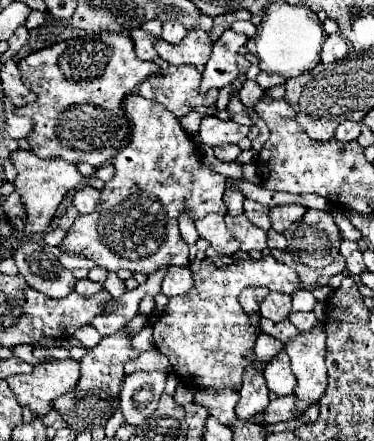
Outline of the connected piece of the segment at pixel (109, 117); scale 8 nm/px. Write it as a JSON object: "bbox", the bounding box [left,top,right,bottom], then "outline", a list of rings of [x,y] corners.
{"bbox":[16,34,158,168],"outline":[[[88,34],[76,40],[64,40],[54,46],[36,50],[20,60],[18,64],[22,72],[22,82],[38,94],[38,100],[30,106],[16,108],[16,114],[30,116],[34,120],[32,132],[28,136],[28,144],[32,152],[38,156],[62,156],[70,162],[88,162],[100,168],[104,162],[110,162],[118,150],[122,150],[130,136],[130,124],[126,120],[122,100],[128,96],[142,80],[152,74],[158,74],[158,66],[146,60],[140,60],[134,50],[134,42],[124,34]]]}

